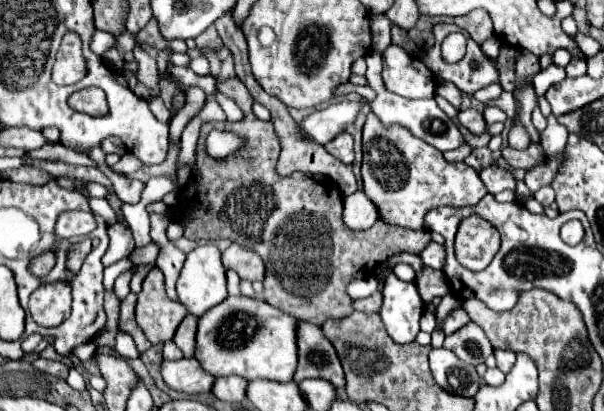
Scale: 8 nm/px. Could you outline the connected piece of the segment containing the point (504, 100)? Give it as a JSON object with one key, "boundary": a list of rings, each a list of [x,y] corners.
{"boundary":[[[503,91],[500,97],[496,100],[489,101],[486,107],[497,107],[503,110],[507,117],[512,119],[515,115],[515,102],[513,101],[513,94],[512,92]]]}

